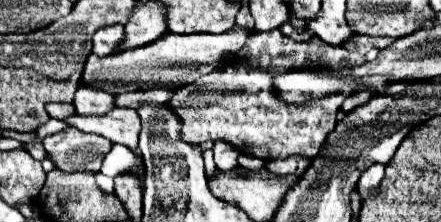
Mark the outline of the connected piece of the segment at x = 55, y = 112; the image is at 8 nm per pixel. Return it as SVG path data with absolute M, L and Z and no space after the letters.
M48 104L46 110L48 110L50 118L58 118L58 120L64 120L64 118L68 118L68 116L74 114L72 104Z

